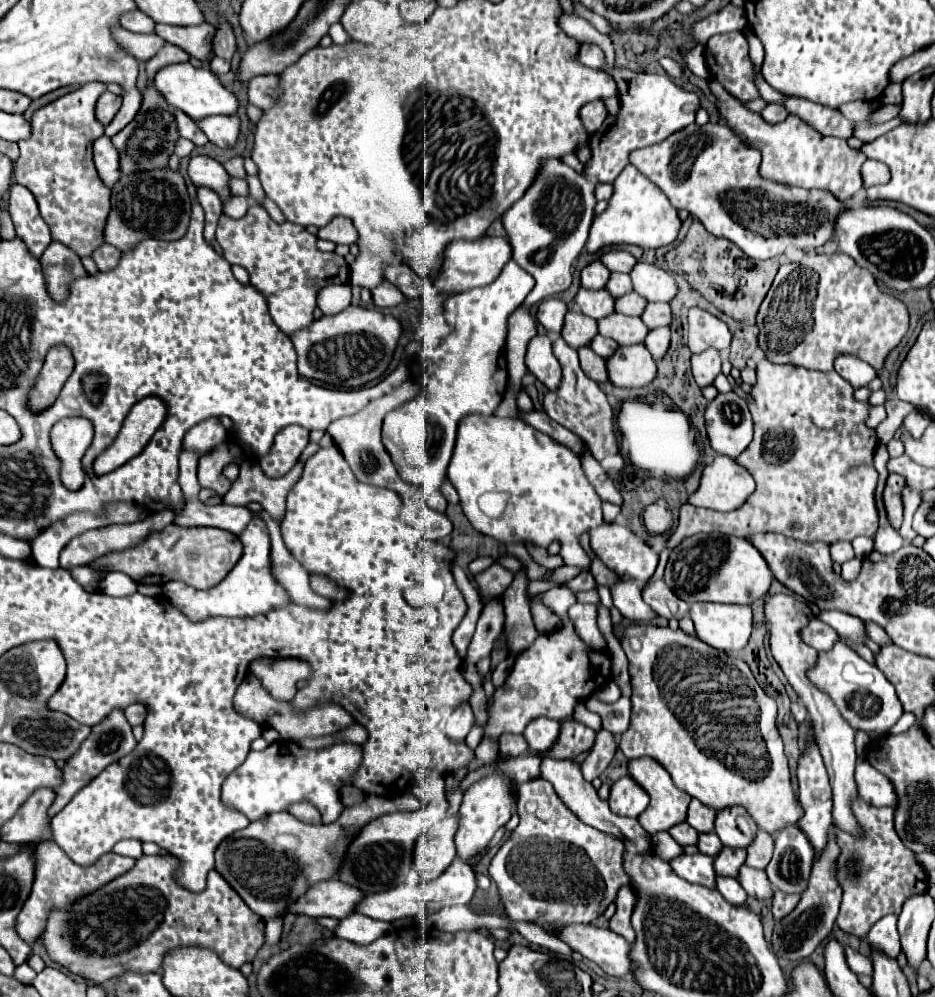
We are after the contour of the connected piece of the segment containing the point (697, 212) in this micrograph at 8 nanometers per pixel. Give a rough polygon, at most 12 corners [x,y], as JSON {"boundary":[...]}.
{"boundary":[[724,123],[630,163],[750,259],[830,241],[846,207],[760,177]]}

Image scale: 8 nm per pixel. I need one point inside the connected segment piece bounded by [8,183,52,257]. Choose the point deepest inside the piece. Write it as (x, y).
(30, 227)

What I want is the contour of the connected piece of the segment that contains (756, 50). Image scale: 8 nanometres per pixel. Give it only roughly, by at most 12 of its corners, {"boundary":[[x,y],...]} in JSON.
{"boundary":[[742,29],[750,43],[752,63],[758,67],[764,59],[762,43],[750,29]]}

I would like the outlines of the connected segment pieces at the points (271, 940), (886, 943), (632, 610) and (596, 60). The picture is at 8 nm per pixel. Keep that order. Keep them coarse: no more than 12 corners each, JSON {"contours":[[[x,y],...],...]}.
{"contours":[[[280,919],[266,921],[266,943],[276,945],[282,935]],[[896,915],[868,931],[868,941],[894,959],[900,953]],[[634,579],[610,587],[614,607],[632,623],[658,615],[642,601]],[[582,43],[580,61],[592,69],[604,67],[604,51]]]}

